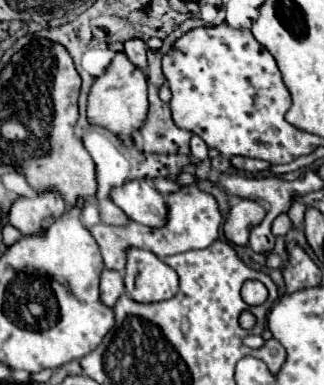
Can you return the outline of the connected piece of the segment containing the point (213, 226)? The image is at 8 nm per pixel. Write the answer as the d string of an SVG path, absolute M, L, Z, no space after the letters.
M192 185L192 187L180 187L174 193L168 193L164 199L166 199L168 215L166 215L166 225L162 227L146 227L136 221L128 221L126 225L120 225L120 227L98 223L90 229L96 243L100 245L100 251L108 269L118 269L118 271L124 269L128 247L144 247L162 259L162 257L184 253L190 249L206 249L218 239L222 215L214 195L204 193L196 185Z

